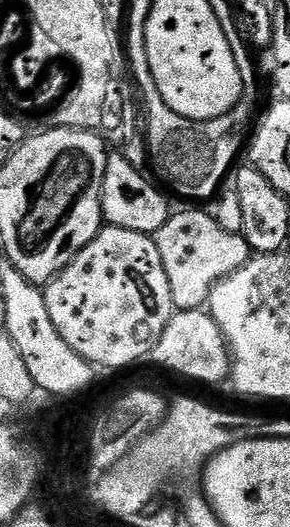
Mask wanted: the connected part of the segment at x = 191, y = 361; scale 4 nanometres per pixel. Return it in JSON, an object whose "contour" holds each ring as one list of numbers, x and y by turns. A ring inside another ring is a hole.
{"contour":[[203,309,173,313,170,324,166,324,166,332,162,332,162,340,158,340,151,357,156,358,158,365,165,366,192,382,220,382,223,378,225,381,230,374,228,343,224,341,212,315]]}

